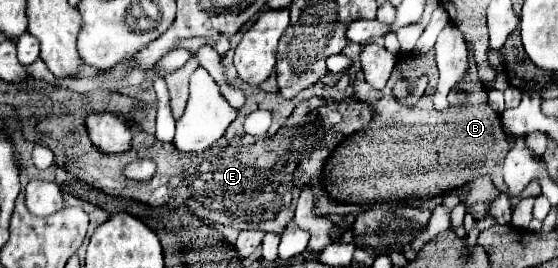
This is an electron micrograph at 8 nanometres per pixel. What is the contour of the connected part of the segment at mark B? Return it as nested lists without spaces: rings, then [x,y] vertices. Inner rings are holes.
[[[434,48],[422,56],[400,58],[382,91],[372,89],[366,83],[362,71],[356,73],[354,97],[358,101],[366,101],[372,107],[374,117],[370,127],[350,135],[326,161],[320,181],[330,199],[348,205],[427,199],[462,187],[480,175],[492,175],[494,185],[506,193],[502,163],[510,147],[500,125],[500,115],[488,107],[488,91],[479,80],[476,61],[470,48],[468,60],[468,75],[460,83],[460,88],[467,91],[468,99],[461,106],[455,103],[444,112],[436,111],[433,105],[439,77]],[[424,75],[428,78],[428,87],[416,105],[404,107],[392,97],[392,87],[397,81]]]

